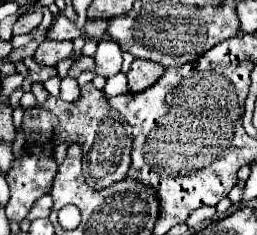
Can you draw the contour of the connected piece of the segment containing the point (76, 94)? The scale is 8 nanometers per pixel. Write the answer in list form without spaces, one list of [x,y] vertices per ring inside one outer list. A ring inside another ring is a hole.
[[[71,77],[61,79],[61,99],[73,103],[73,101],[77,101],[79,97],[81,97],[81,91],[79,91],[77,79],[71,79]]]

